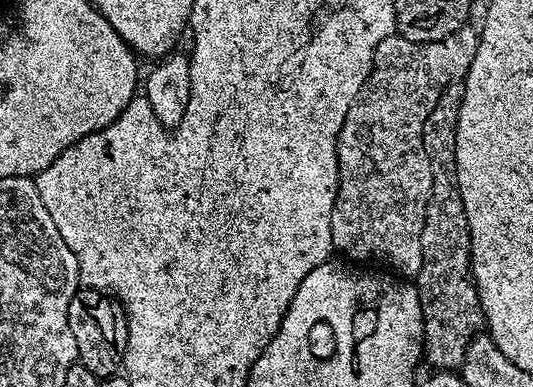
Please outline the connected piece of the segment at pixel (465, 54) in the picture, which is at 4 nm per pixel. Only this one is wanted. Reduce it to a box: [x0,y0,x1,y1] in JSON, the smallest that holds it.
[332,26,479,273]

